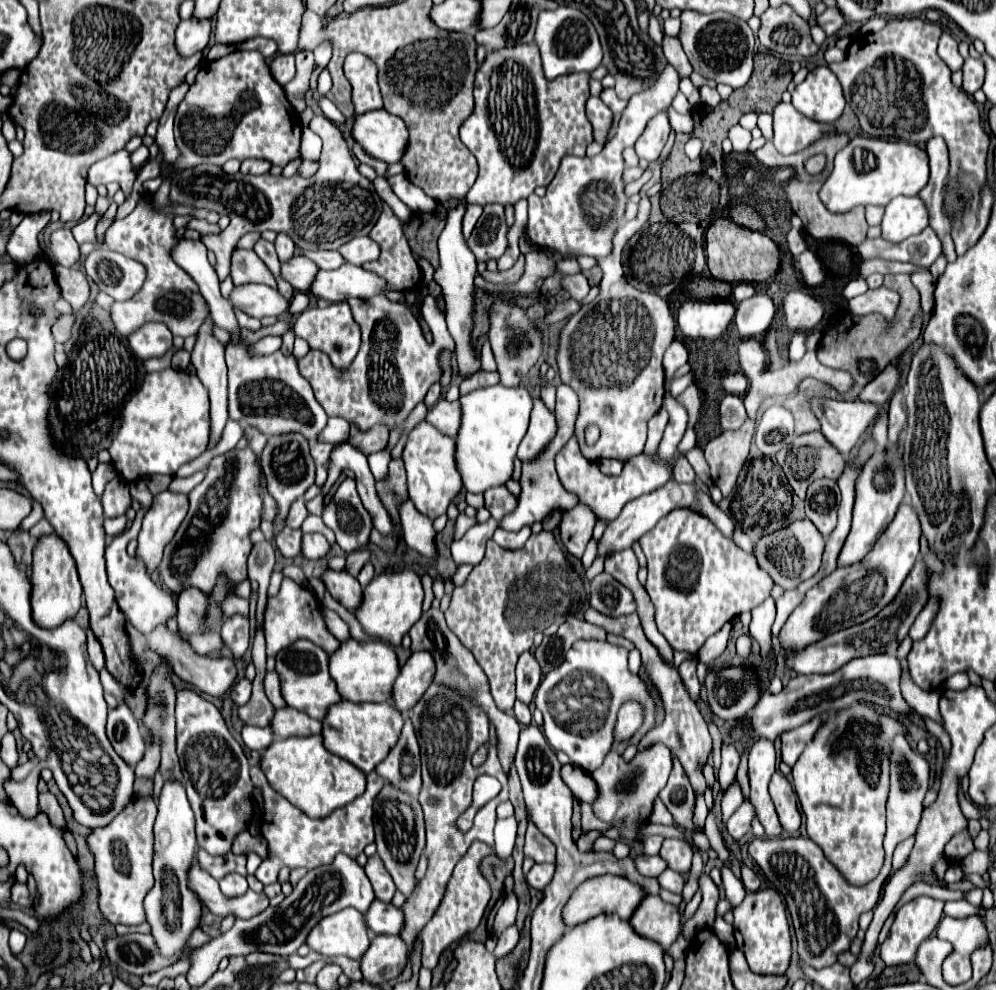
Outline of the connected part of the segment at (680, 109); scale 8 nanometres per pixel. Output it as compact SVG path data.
M678 91L677 95L675 96L675 98L672 101L671 106L678 113L681 113L681 114L684 114L684 113L687 114L692 111L692 107L690 106L687 98L681 91Z

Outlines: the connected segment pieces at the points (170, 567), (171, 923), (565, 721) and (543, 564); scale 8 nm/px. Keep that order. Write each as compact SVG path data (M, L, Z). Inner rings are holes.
M234 448L208 464L206 478L188 494L190 510L164 548L160 566L156 568L158 578L168 590L178 594L184 586L196 586L210 598L220 576L226 576L230 586L236 586L246 578L246 560L252 550L250 532L262 522L260 472L256 454L250 448Z
M166 780L158 796L158 816L154 824L156 836L156 860L154 860L154 878L156 884L144 900L146 920L152 926L152 936L162 954L174 954L176 950L186 948L186 940L200 920L200 900L194 892L188 890L186 878L188 868L196 858L196 834L194 834L194 814L186 798L184 786L178 780Z
M576 642L566 654L564 664L554 668L540 682L534 694L534 706L544 716L546 740L554 750L566 752L572 764L580 766L588 774L594 772L604 762L610 746L614 744L618 702L628 702L630 690L636 690L636 700L644 708L644 722L632 738L622 742L620 752L624 752L628 744L638 744L638 740L654 726L656 702L648 694L646 682L640 676L628 672L628 652L624 648L610 642Z
M542 530L540 534L532 534L528 538L526 546L520 550L504 550L494 540L490 540L486 544L486 554L484 554L482 562L478 566L474 566L468 580L460 588L454 588L450 608L446 610L446 624L460 638L460 642L474 654L476 662L488 676L490 694L502 712L510 712L514 706L514 700L516 700L514 666L516 666L518 656L524 650L532 648L534 636L538 632L544 632L546 626L562 624L566 620L566 616L574 614L576 606L582 612L588 606L588 596L584 590L586 590L586 586L584 586L582 578L572 570L560 544L556 542L554 534L546 532L546 530Z

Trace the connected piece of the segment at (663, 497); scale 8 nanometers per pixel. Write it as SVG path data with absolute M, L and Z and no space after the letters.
M672 480L672 482L664 484L662 488L654 490L652 494L646 494L646 496L640 496L640 498L628 502L622 508L620 516L606 526L602 538L598 540L598 554L596 554L596 558L606 560L608 556L612 556L612 554L616 554L616 552L620 552L624 548L630 548L634 540L642 538L648 530L652 530L658 524L660 518L664 518L668 512L672 512L676 508L688 508L688 510L700 512L698 506L696 506L696 490L694 490L694 484L678 484L678 482Z

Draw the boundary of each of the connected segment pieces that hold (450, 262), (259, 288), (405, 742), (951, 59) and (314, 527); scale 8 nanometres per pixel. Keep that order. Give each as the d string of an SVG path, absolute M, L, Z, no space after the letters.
M458 204L448 210L446 228L440 234L438 250L440 250L440 268L434 274L434 280L440 284L442 294L446 298L446 322L452 338L456 340L456 362L458 370L464 378L480 370L480 360L474 356L472 348L472 310L474 310L474 276L476 276L476 256L468 250L466 238L462 236L462 218L464 218L464 204Z
M248 284L248 286L234 286L230 298L234 308L246 312L252 318L264 316L280 316L288 312L290 302L274 288L264 284Z
M406 718L404 728L396 746L388 752L388 758L376 766L376 772L398 790L404 790L412 796L418 796L422 778L420 778L420 748L416 740L416 732L412 728L410 718Z
M946 32L940 36L938 54L940 54L940 58L948 64L948 68L950 68L952 72L960 70L962 64L964 64L964 58L962 58L960 52L958 52L958 42L956 42L950 34L946 34Z
M308 516L306 520L304 520L304 524L302 524L302 528L300 530L308 530L308 532L320 532L320 534L324 534L326 536L326 540L330 542L330 544L336 544L336 540L334 540L334 532L322 522L322 518L318 518L318 516Z

